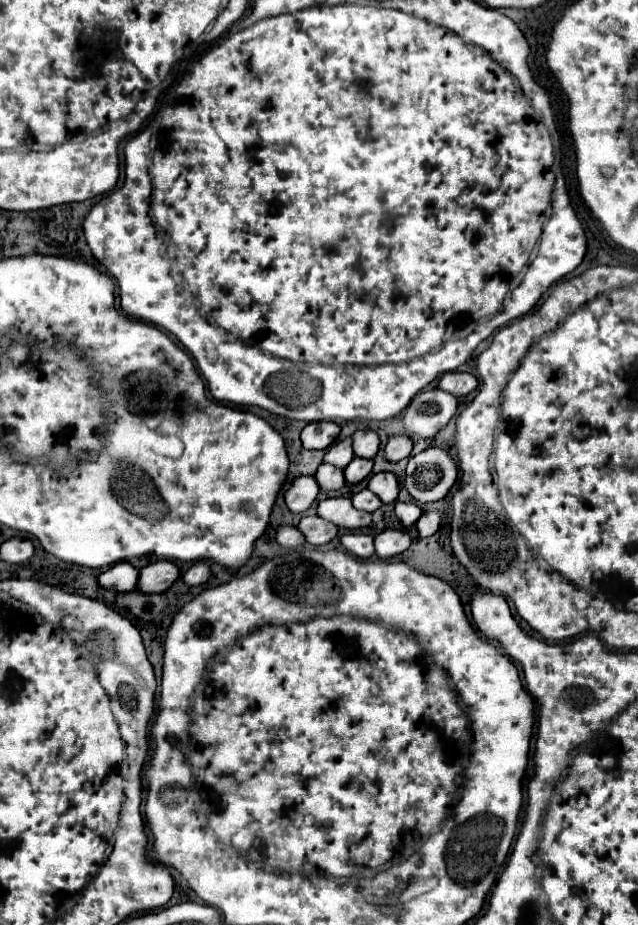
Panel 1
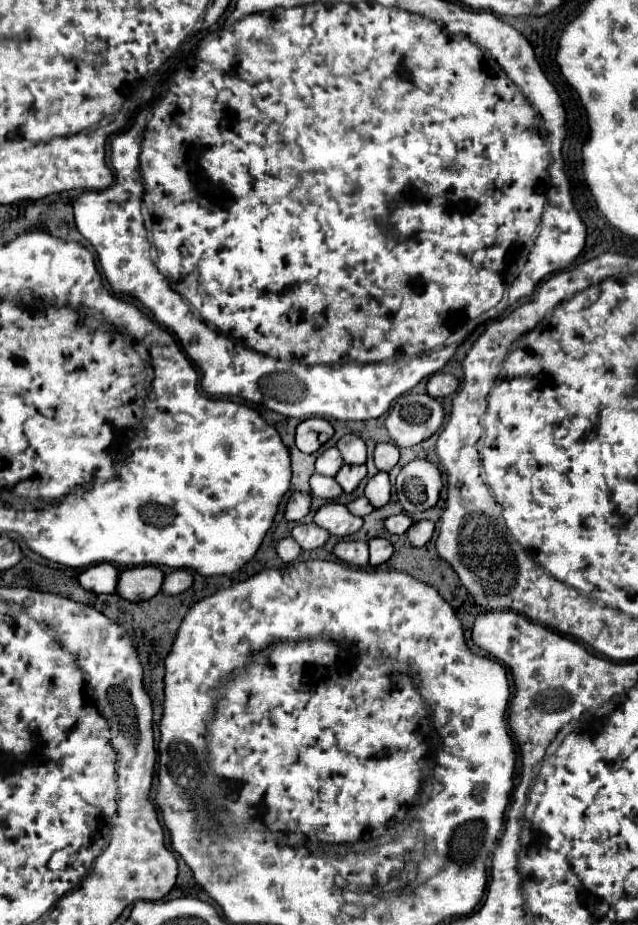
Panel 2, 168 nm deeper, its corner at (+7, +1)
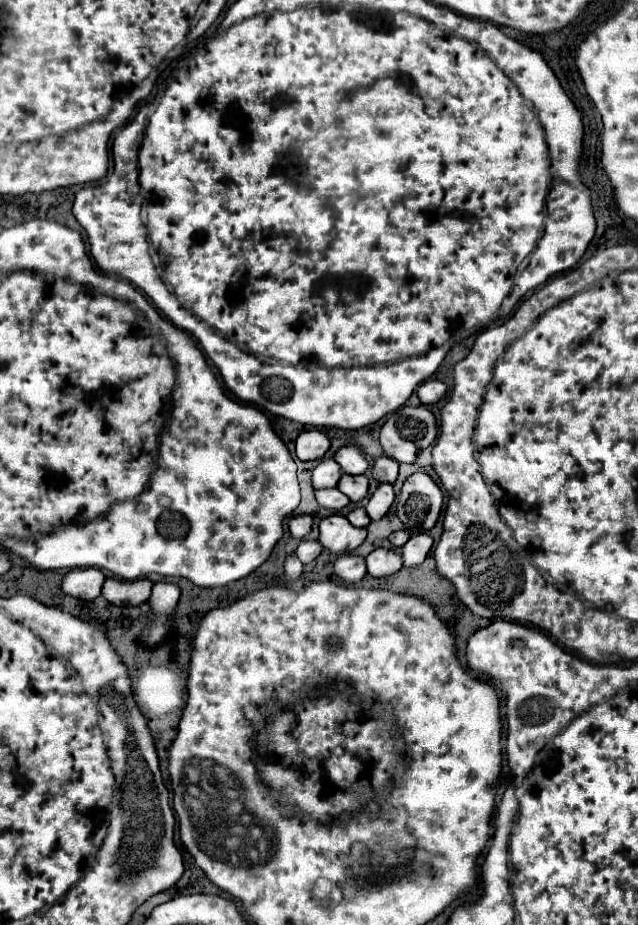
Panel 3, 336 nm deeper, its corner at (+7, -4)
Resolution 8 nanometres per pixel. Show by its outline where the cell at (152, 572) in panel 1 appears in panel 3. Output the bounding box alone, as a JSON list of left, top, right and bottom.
[103,579,153,605]

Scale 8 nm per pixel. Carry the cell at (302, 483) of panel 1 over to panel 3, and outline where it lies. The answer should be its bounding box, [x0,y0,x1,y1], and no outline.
[289,515,311,539]

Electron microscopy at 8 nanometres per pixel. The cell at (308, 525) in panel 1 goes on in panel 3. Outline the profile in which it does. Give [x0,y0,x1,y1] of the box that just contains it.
[295,541,323,563]

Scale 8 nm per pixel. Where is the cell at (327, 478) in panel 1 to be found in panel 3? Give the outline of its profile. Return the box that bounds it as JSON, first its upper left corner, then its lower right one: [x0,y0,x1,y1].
[315,487,349,509]

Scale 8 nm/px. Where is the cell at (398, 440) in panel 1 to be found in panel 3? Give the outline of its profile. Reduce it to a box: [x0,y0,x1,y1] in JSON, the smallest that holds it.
[373,457,399,483]

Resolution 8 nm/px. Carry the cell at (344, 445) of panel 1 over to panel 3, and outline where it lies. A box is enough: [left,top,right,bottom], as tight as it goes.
[313,459,341,487]

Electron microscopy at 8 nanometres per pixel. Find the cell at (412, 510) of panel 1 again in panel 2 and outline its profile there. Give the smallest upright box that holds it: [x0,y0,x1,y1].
[385,514,413,536]

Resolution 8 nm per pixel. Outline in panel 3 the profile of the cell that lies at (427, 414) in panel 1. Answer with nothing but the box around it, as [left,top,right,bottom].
[381,407,437,463]

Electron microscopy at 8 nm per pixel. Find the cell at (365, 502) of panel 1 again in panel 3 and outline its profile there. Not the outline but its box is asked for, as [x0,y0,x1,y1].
[347,507,371,527]

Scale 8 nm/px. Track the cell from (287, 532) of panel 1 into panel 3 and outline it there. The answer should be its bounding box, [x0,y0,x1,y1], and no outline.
[285,553,303,579]

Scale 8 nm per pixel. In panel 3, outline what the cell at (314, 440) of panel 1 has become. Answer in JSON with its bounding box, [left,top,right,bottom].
[297,429,329,461]

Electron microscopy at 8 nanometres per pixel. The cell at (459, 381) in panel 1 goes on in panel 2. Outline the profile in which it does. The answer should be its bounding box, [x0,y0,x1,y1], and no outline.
[427,372,459,398]

